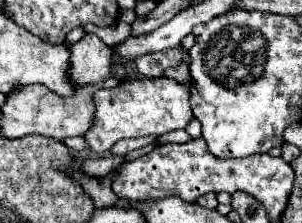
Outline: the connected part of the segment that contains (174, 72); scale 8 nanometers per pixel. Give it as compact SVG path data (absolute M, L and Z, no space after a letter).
M182 64L176 68L168 68L164 71L164 76L167 78L174 78L178 82L188 82L191 79L189 67Z

